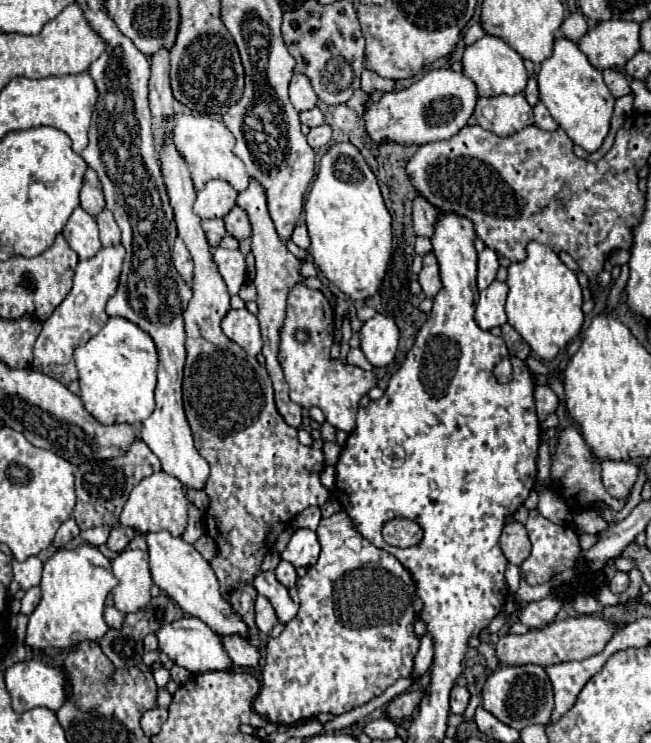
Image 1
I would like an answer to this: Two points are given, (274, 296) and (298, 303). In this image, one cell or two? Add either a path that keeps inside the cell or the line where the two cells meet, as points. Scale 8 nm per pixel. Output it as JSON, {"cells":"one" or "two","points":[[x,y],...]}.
{"cells":"two","points":[[302,281],[295,284],[289,290],[285,321],[283,326],[281,326],[278,359],[280,360],[286,382]]}

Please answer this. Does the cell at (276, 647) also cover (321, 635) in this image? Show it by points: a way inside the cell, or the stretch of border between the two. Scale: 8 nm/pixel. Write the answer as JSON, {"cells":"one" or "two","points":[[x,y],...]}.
{"cells":"one","points":[[276,649],[286,654],[297,645],[317,644]]}

